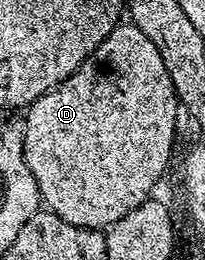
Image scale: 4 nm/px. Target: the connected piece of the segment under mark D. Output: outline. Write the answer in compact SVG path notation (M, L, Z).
M131 21L118 22L117 28L109 34L106 39L55 89L43 93L35 102L30 103L24 112L23 122L25 124L25 160L31 169L31 177L35 177L35 185L39 185L42 204L48 210L53 211L63 221L71 221L71 225L80 227L91 227L94 229L108 229L119 217L127 217L135 205L143 205L154 194L157 182L165 175L169 167L169 158L173 155L173 142L177 139L177 111L179 112L179 100L175 89L171 85L171 77L167 77L167 65L163 65L163 57L159 57L159 49L144 35L143 29L139 29Z

